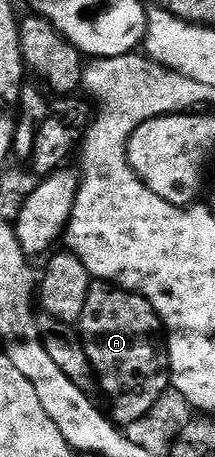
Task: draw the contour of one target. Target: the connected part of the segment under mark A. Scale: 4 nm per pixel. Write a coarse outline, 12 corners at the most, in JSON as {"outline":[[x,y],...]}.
{"outline":[[93,282],[78,334],[112,422],[170,387],[150,301]]}

